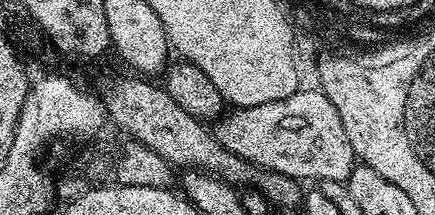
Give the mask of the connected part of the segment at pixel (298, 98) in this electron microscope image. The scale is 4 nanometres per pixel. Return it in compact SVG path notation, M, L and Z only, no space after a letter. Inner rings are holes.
M299 88L295 94L284 100L276 100L268 104L256 104L255 106L239 106L223 113L217 119L212 133L217 142L236 156L240 156L246 162L251 162L256 168L273 174L283 174L289 178L305 180L314 178L321 180L340 181L345 183L356 165L354 149L344 132L344 124L328 96L321 89L306 90Z

